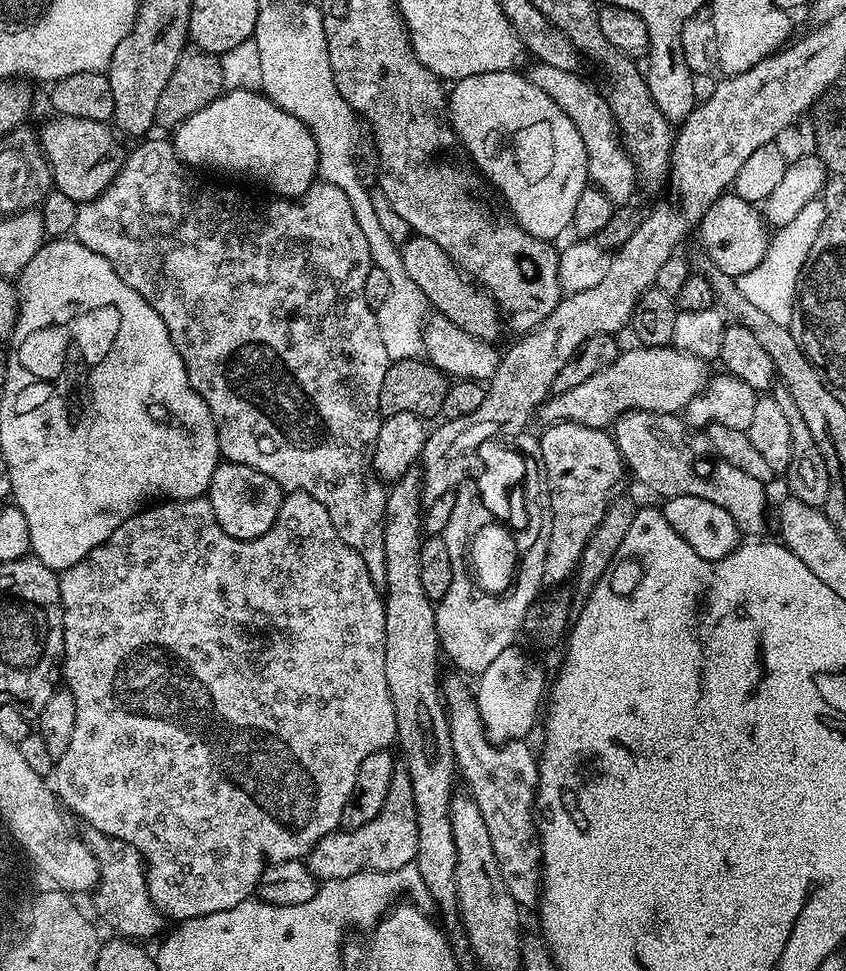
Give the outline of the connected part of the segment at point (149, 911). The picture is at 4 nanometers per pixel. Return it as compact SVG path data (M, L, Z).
M85 827L82 835L100 866L100 883L94 889L94 897L102 911L113 912L108 920L109 926L116 931L113 933L137 942L148 942L144 940L151 936L159 937L165 931L166 917L157 910L150 896L148 869L141 852L130 846L130 842L102 834L97 828Z

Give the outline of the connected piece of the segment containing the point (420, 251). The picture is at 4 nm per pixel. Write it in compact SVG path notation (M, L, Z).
M412 234L403 241L400 254L402 263L406 266L406 274L410 274L410 279L418 286L418 290L422 290L429 305L439 315L450 318L450 322L454 322L474 338L499 341L502 313L496 307L495 300L460 271L460 267L448 257L446 250L438 246L438 242L430 242L430 238Z

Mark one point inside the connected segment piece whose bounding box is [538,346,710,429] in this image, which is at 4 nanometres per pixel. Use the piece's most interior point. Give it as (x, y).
(644, 379)

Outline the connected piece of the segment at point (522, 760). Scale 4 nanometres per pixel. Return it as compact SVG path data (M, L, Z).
M459 675L445 679L442 684L442 696L446 701L448 713L448 729L452 753L456 759L459 775L468 783L467 791L476 801L478 810L482 810L482 822L486 822L486 831L490 834L490 846L494 846L494 858L498 858L498 870L502 870L502 882L506 882L506 890L520 905L521 909L535 909L542 895L542 846L540 830L536 815L536 787L540 781L540 765L535 751L527 748L523 739L511 740L508 743L493 743L489 740L483 722L480 720L479 708L473 689L459 680Z

